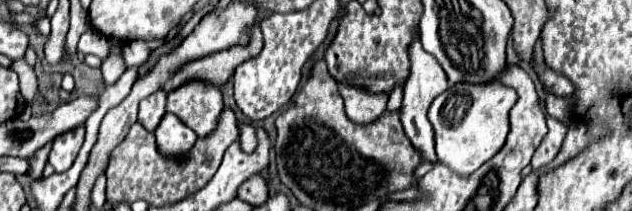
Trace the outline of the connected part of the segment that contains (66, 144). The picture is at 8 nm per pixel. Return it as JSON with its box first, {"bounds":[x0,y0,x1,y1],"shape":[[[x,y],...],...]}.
{"bounds":[48,127,84,173],"shape":[[[84,127],[62,133],[52,141],[48,163],[56,169],[56,173],[64,173],[72,167],[82,143],[84,143]]]}

